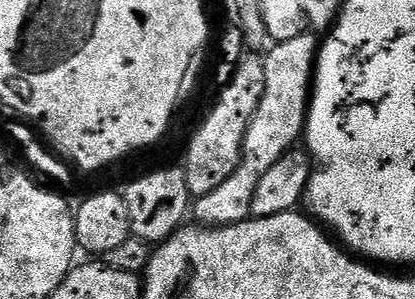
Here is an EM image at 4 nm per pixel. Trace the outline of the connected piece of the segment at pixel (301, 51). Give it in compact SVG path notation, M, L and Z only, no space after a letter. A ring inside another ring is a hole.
M311 33L293 37L284 43L275 43L263 59L265 69L265 93L260 97L257 109L251 118L249 129L243 138L243 152L237 169L213 193L198 196L193 203L193 215L205 227L231 227L252 218L251 206L257 184L270 167L286 151L300 142L307 122L309 96L313 90L313 72L317 62L317 39ZM271 51L271 52L270 52ZM268 54L268 55L267 55Z

